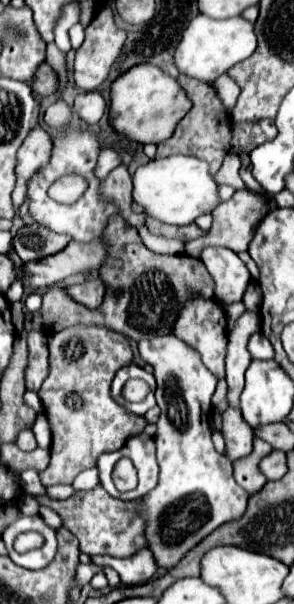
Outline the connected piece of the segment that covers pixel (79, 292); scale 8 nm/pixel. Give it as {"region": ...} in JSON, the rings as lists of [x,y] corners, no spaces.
{"region":[[[86,280],[80,284],[68,284],[64,286],[68,296],[76,300],[78,304],[84,304],[86,308],[98,308],[104,298],[104,284],[100,280]]]}

